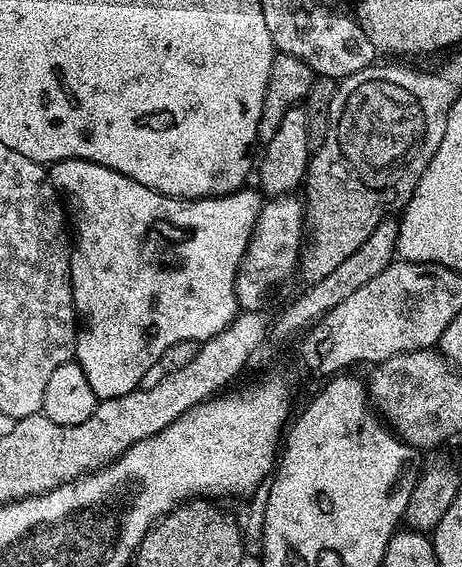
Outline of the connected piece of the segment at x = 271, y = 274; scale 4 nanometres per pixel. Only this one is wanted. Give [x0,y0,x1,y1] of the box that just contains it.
[235,194,305,310]

